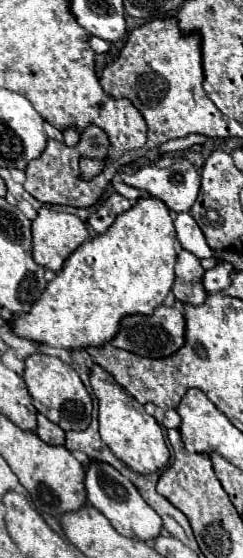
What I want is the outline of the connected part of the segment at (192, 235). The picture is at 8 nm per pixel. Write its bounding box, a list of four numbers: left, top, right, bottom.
[175,213,213,257]

